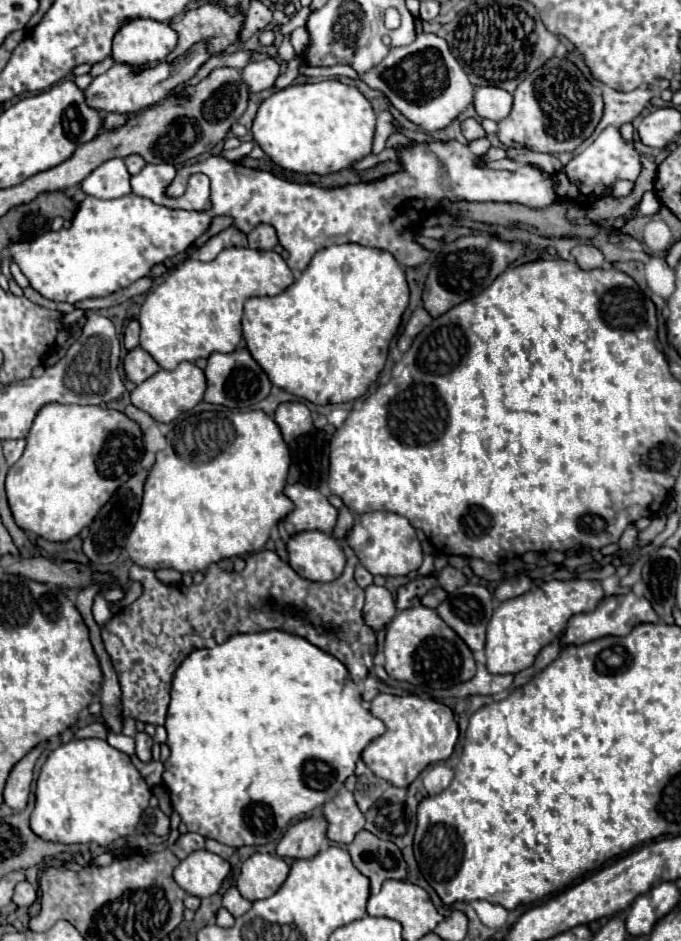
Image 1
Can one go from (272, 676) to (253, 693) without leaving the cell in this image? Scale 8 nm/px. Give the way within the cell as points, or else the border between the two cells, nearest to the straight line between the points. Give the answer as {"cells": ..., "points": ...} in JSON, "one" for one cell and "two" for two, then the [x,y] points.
{"cells":"one","points":[[267,688]]}

